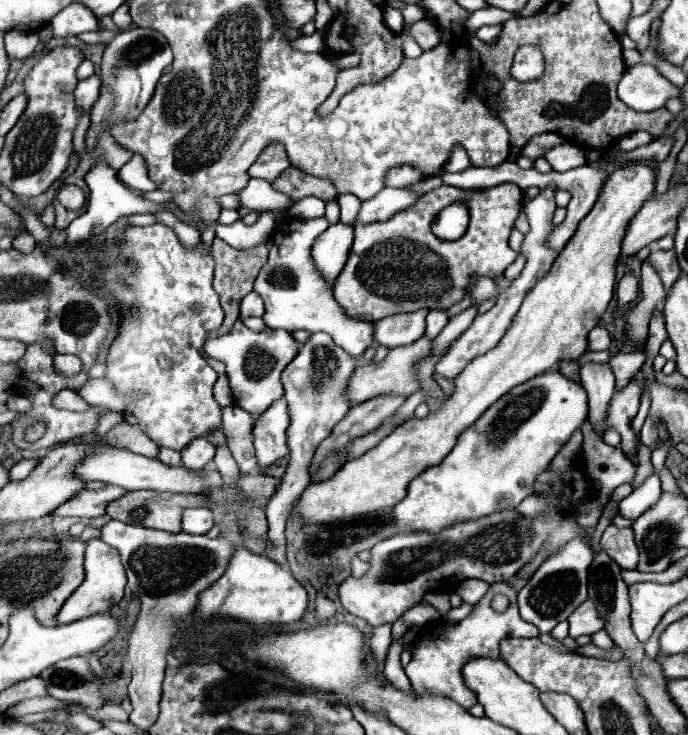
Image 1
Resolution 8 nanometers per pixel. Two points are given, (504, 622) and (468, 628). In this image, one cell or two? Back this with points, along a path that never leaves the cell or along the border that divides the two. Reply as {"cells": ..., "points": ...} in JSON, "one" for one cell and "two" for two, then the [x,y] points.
{"cells":"one","points":[[486,628]]}

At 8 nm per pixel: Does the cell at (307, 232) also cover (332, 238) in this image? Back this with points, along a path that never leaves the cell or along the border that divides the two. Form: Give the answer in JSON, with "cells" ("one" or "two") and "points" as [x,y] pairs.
{"cells":"two","points":[[330,225],[326,231],[323,231],[322,235],[315,239],[311,257],[314,259],[316,270],[319,271],[324,282],[331,289]]}

